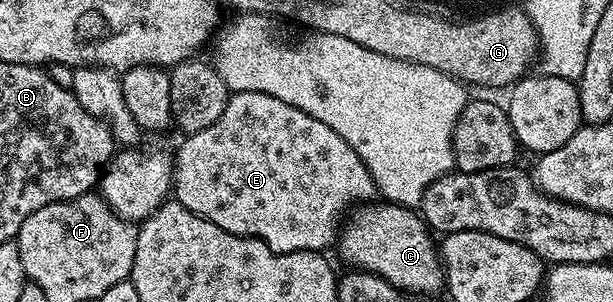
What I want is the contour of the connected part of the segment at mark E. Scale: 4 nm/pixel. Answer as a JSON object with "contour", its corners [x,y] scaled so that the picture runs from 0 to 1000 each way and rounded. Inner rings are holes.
{"contour":[[[419,301],[378,308],[356,401],[330,427],[328,437],[308,444],[300,464],[303,464],[302,474],[284,500],[281,616],[285,669],[295,672],[305,699],[313,699],[318,712],[330,715],[331,725],[349,732],[349,745],[356,745],[356,758],[369,758],[369,772],[426,791],[429,805],[440,811],[440,825],[447,825],[457,844],[481,831],[533,834],[533,818],[550,801],[558,728],[569,689],[592,675],[615,642],[610,599],[604,586],[604,560],[591,546],[591,520],[584,520],[584,507],[577,507],[577,493],[571,493],[571,480],[564,480],[564,467],[558,467],[558,454],[551,454],[551,440],[545,440],[538,414],[525,414],[525,401],[512,401],[506,374],[493,374],[493,361],[480,361],[480,348],[467,348],[467,334],[454,334],[454,321],[440,321],[434,308]]]}

